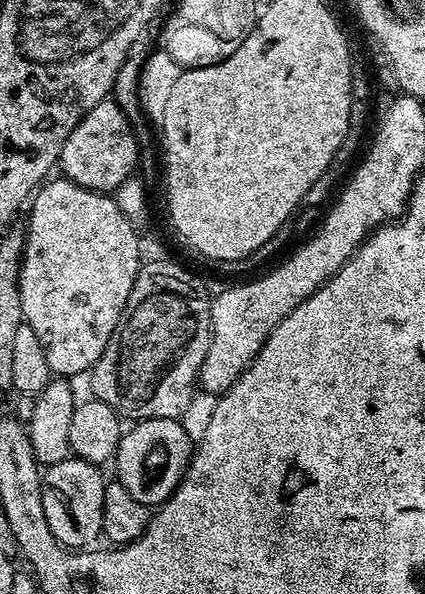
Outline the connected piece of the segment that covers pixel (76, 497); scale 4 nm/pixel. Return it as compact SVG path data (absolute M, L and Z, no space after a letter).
M69 457L58 461L53 467L43 472L40 488L42 489L42 509L50 525L52 535L58 540L61 548L84 549L97 538L101 538L102 501L106 476L101 468L85 459Z

